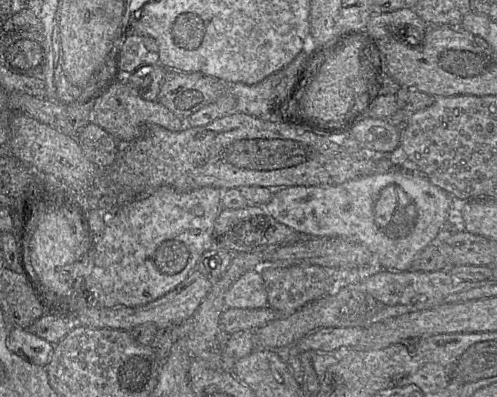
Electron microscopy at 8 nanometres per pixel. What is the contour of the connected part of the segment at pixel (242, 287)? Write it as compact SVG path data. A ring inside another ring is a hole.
M259 270L242 274L226 291L225 308L258 309L268 306L265 285Z

